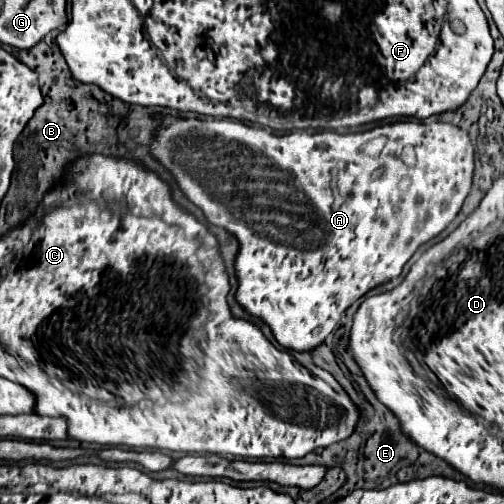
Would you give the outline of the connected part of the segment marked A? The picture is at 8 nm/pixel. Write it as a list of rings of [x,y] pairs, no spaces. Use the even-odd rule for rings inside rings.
[[[161,117],[161,127],[157,131],[157,141],[153,143],[153,155],[173,173],[179,187],[187,195],[189,201],[193,201],[197,207],[203,209],[209,223],[225,227],[229,233],[233,233],[239,243],[239,255],[235,261],[237,277],[239,277],[239,289],[237,289],[237,301],[255,317],[261,317],[273,331],[275,339],[293,351],[311,351],[323,339],[335,329],[341,313],[355,303],[359,297],[363,297],[367,291],[375,289],[381,283],[387,283],[389,279],[397,277],[403,269],[403,265],[411,259],[411,255],[417,251],[419,245],[439,235],[457,215],[461,209],[469,187],[473,179],[473,145],[469,141],[469,135],[451,125],[451,123],[421,123],[421,121],[397,121],[389,125],[375,127],[365,133],[335,133],[335,131],[291,131],[291,133],[275,133],[267,127],[255,127],[255,125],[243,125],[235,119],[173,119],[173,117]],[[385,137],[387,143],[379,153],[379,159],[369,159],[361,155],[361,147],[375,139]],[[371,171],[377,171],[379,177],[371,179]]]

